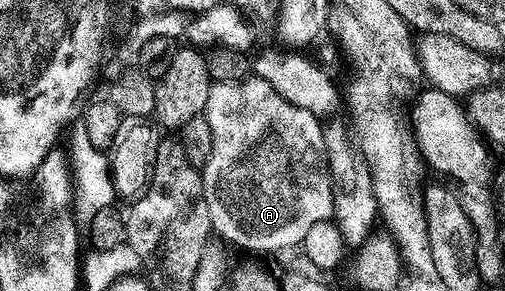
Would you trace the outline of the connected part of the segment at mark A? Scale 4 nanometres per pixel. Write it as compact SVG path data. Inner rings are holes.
M248 77L242 83L212 83L209 89L210 103L269 103L269 133L267 133L267 143L263 143L263 151L259 151L259 155L255 155L255 159L247 159L247 163L243 163L243 167L235 167L235 171L243 171L243 175L235 175L235 171L227 171L227 175L223 175L223 183L219 183L219 187L211 187L211 191L207 191L205 197L205 205L211 203L211 212L209 212L209 221L211 222L212 232L220 240L228 239L235 247L244 247L247 251L283 251L286 247L298 248L303 242L305 233L309 233L309 229L313 229L313 225L328 222L335 213L335 198L333 197L333 185L331 184L331 169L327 163L327 150L325 149L325 141L323 133L324 124L321 125L320 116L309 113L307 109L298 109L295 105L289 103L285 97L278 95L277 91L267 83L256 77ZM274 151L279 155L279 161L275 161Z

